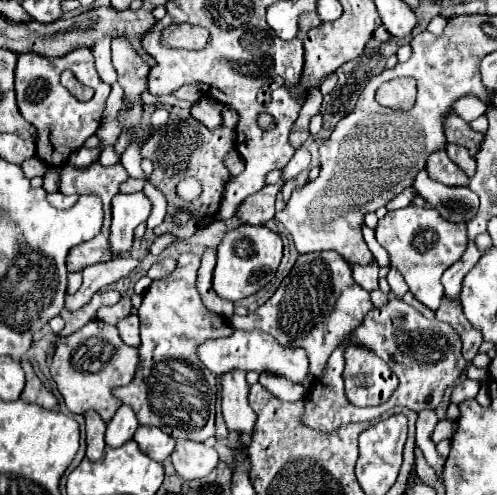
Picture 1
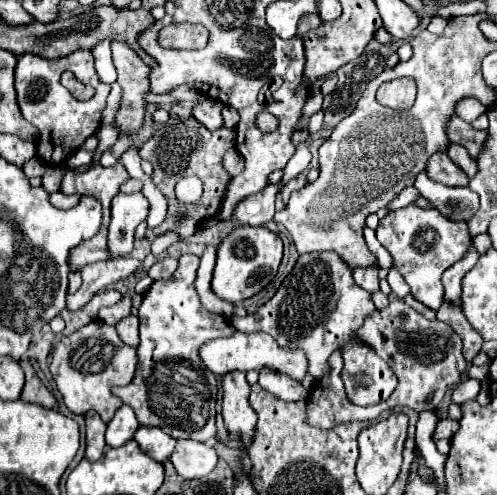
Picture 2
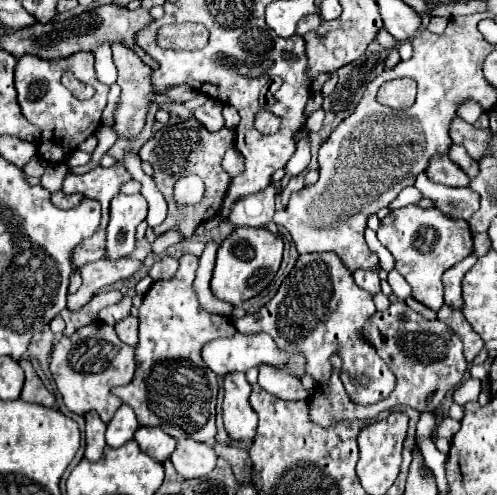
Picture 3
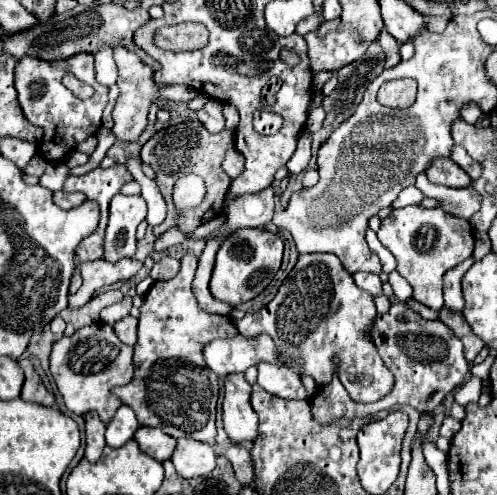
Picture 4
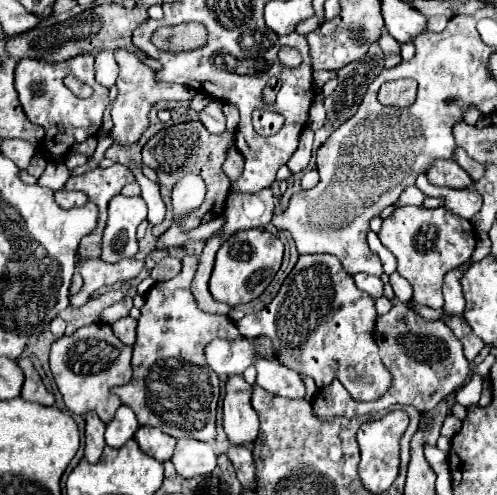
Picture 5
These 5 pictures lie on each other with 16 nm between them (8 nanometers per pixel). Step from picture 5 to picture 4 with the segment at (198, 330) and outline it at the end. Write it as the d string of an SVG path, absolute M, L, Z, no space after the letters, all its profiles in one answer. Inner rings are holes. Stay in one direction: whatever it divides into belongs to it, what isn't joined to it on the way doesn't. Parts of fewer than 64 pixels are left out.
M186 254L180 264L182 268L172 280L154 282L144 296L138 318L138 342L134 346L134 378L126 386L112 388L112 392L134 410L140 426L156 426L172 438L188 436L200 442L214 442L220 386L218 376L204 364L204 344L214 338L238 336L238 330L228 316L208 314L198 308L190 286L198 258Z

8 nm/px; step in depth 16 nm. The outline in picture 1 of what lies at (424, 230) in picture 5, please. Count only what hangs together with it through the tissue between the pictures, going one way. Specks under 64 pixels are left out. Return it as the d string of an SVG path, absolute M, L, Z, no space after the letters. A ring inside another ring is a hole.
M414 204L388 212L380 218L376 228L376 240L388 250L392 258L392 268L400 270L410 292L416 300L420 300L430 310L438 310L444 288L440 276L446 268L450 268L468 248L468 230L464 222L448 222L440 216L440 212L432 208L418 208Z

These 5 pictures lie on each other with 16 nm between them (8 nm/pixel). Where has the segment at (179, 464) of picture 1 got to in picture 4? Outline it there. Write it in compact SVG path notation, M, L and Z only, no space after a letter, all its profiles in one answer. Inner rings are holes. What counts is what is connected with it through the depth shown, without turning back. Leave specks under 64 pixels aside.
M180 438L172 454L172 464L182 478L196 478L216 468L216 454L212 444Z

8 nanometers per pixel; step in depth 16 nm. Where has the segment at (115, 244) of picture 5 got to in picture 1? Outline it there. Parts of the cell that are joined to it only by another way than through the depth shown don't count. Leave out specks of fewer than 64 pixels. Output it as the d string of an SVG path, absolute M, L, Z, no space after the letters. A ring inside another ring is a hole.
M142 192L116 194L112 198L112 224L110 224L110 252L112 256L124 256L132 250L134 230L140 222L146 222L150 214L150 202Z

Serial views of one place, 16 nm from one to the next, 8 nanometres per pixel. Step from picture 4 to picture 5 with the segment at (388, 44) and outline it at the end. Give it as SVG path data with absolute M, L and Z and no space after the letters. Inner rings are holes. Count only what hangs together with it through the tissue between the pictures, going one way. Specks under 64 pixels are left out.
M382 34L382 40L380 40L380 48L384 52L384 66L396 66L402 56L400 56L400 44L390 36L390 34Z

